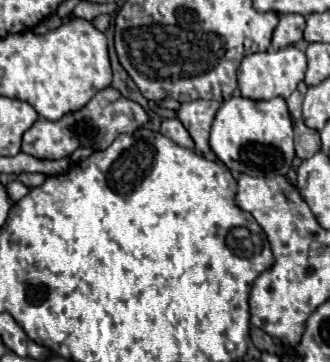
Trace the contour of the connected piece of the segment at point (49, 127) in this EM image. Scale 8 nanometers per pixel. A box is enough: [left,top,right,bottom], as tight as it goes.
[22,88,150,160]

